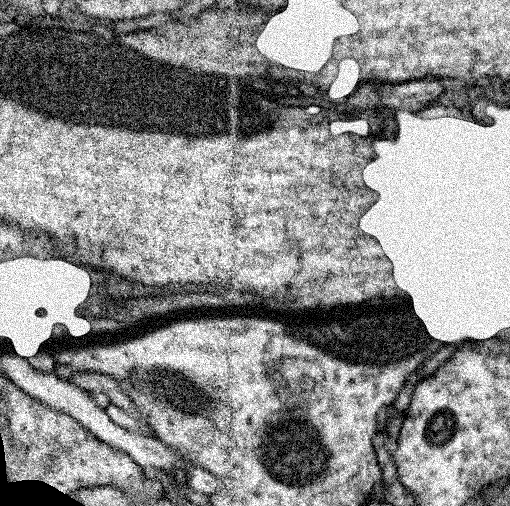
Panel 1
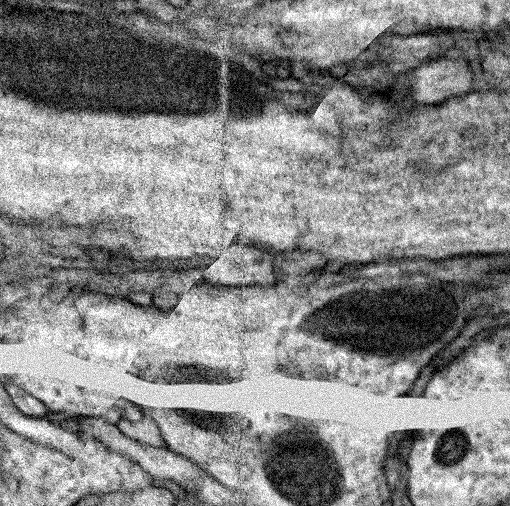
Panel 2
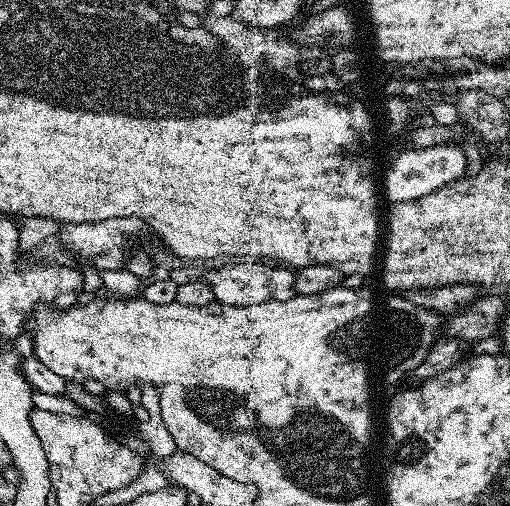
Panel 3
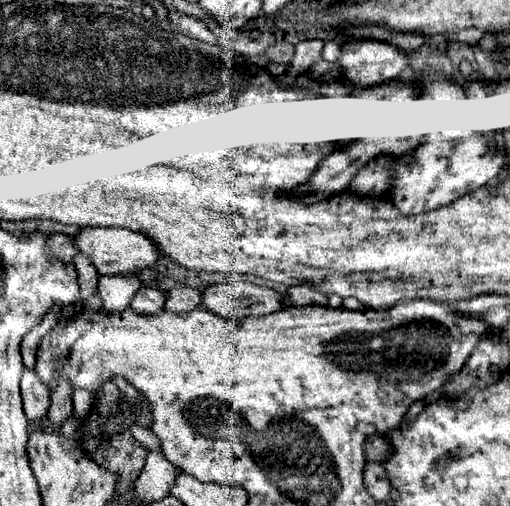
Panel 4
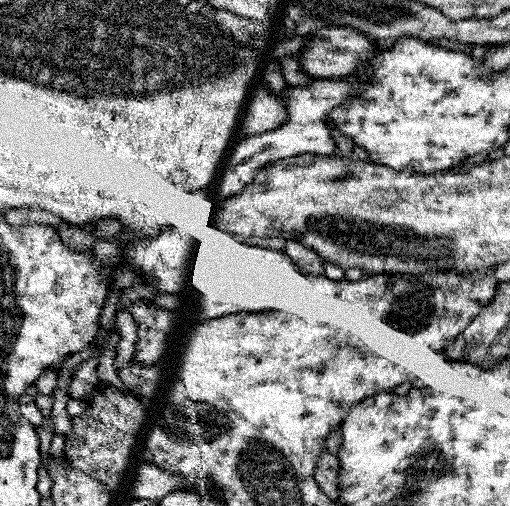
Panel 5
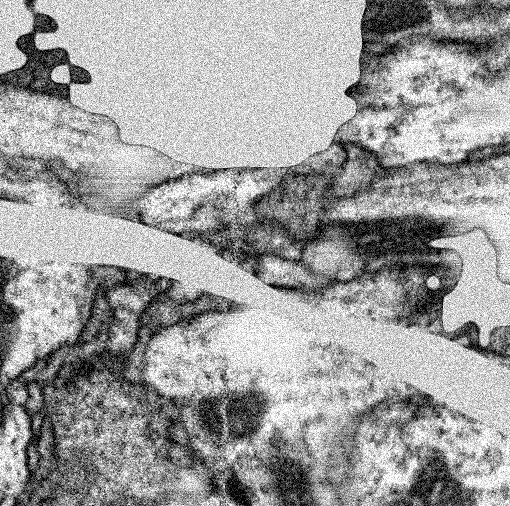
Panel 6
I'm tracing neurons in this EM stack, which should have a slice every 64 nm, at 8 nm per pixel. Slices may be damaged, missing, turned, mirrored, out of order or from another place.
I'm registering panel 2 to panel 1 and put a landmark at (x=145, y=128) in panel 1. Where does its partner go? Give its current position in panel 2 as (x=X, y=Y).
(x=135, y=108)

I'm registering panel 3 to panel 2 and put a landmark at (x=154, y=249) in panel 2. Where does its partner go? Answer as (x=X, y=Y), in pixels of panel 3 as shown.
(x=177, y=248)

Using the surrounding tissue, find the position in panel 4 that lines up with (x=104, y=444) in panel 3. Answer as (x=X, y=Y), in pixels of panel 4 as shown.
(x=90, y=468)

